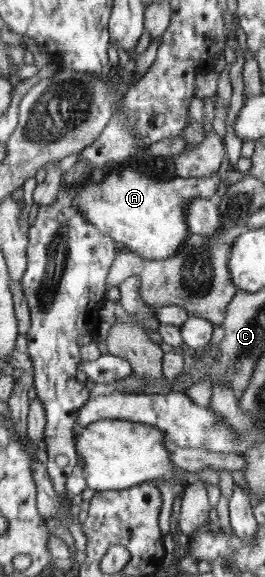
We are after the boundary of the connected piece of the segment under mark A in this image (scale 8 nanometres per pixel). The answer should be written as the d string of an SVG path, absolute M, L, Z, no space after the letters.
M115 167L113 171L107 171L100 183L93 183L93 179L84 181L80 187L73 190L73 199L77 203L77 209L81 215L89 219L91 225L99 228L107 237L111 237L115 243L136 253L145 260L159 260L173 258L183 247L190 229L187 229L186 207L193 197L211 197L219 187L219 174L203 176L200 178L182 178L177 176L170 181L155 180L138 171L136 168Z

